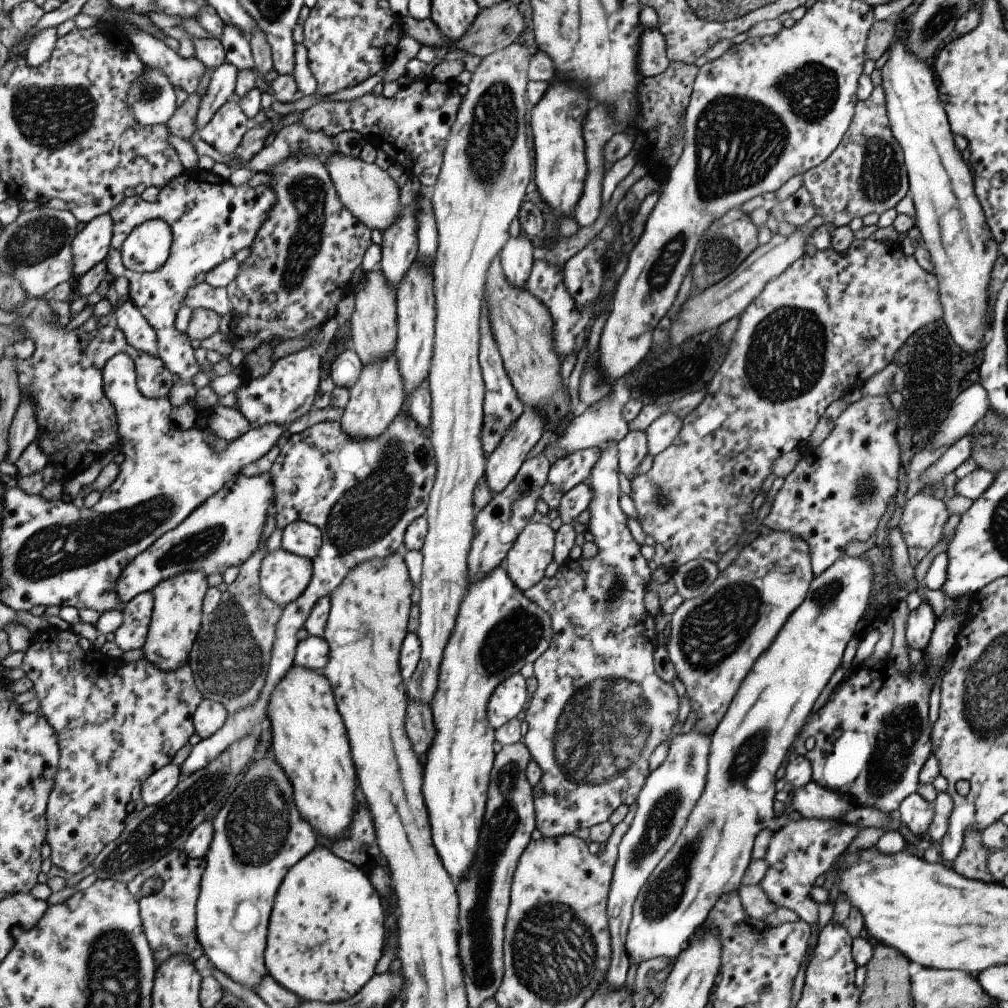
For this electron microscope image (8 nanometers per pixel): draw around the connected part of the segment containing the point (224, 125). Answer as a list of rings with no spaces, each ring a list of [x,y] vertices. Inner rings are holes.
[[[232,102],[222,104],[211,120],[197,131],[199,138],[213,147],[215,152],[229,155],[240,143],[247,127],[247,115]]]

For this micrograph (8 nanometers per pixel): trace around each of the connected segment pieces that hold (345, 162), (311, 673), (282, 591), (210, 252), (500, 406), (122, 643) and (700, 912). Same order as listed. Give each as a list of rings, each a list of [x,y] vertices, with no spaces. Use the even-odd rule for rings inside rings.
[[[335,151],[326,158],[324,165],[326,166],[329,178],[341,204],[344,205],[358,221],[368,226],[370,230],[377,228],[377,230],[383,232],[385,228],[390,227],[392,222],[400,215],[400,191],[397,189],[395,182],[387,175],[387,171],[380,169],[375,163],[366,163],[359,157],[345,156]]]
[[[291,665],[286,673],[274,684],[266,702],[266,717],[271,730],[269,755],[273,752],[273,760],[281,764],[293,786],[293,802],[299,814],[312,826],[320,840],[342,839],[346,835],[353,810],[353,786],[355,786],[355,770],[351,764],[349,744],[345,736],[343,722],[335,710],[333,694],[329,682],[321,672],[313,669]]]
[[[279,547],[265,552],[258,575],[262,594],[276,605],[286,605],[307,588],[312,562]]]
[[[194,167],[161,187],[154,202],[133,195],[125,197],[108,212],[112,220],[112,235],[103,260],[106,272],[109,277],[125,276],[128,280],[128,299],[156,334],[156,354],[165,368],[178,376],[178,382],[173,384],[167,396],[171,408],[193,402],[196,390],[191,378],[201,370],[193,357],[189,337],[174,327],[175,313],[183,305],[185,293],[192,286],[203,283],[209,269],[231,258],[237,251],[248,248],[274,202],[275,195],[267,185],[234,187],[227,179]],[[149,219],[161,219],[170,228],[172,239],[167,260],[161,268],[150,273],[130,271],[122,265],[121,243],[133,227]]]
[[[483,298],[483,304],[480,310],[480,317],[478,320],[478,325],[479,325],[478,363],[482,372],[482,381],[484,382],[484,397],[482,400],[482,427],[481,427],[480,441],[481,441],[481,450],[483,451],[485,458],[487,458],[487,456],[490,454],[492,450],[495,450],[495,448],[497,448],[497,445],[499,444],[499,441],[502,439],[504,432],[512,425],[512,422],[514,420],[517,420],[517,418],[519,418],[519,415],[524,411],[524,404],[518,399],[517,393],[514,391],[513,385],[510,383],[510,380],[507,378],[500,354],[498,353],[495,341],[493,340],[494,336],[491,334],[491,329],[488,321],[488,312],[486,308],[487,306]]]
[[[142,592],[123,604],[122,621],[115,630],[114,642],[124,652],[140,649],[145,642],[152,615],[152,594]]]
[[[845,554],[837,557],[828,569],[813,577],[801,604],[793,610],[789,620],[783,624],[781,632],[775,636],[773,644],[755,660],[753,668],[749,670],[749,676],[745,676],[745,680],[741,682],[725,714],[709,736],[703,792],[693,805],[677,840],[657,862],[632,906],[632,917],[624,942],[629,963],[638,965],[641,960],[649,960],[656,956],[665,956],[673,961],[679,951],[685,948],[694,930],[707,918],[707,913],[716,900],[741,885],[741,877],[749,864],[751,846],[757,832],[767,826],[774,833],[786,823],[785,814],[776,817],[771,810],[775,792],[775,772],[806,721],[805,718],[811,712],[813,702],[817,700],[823,686],[840,665],[845,644],[854,636],[855,624],[868,608],[872,576],[869,561],[864,560],[862,555],[858,558]],[[723,814],[727,818],[723,822],[727,824],[725,830],[723,826],[719,826]]]

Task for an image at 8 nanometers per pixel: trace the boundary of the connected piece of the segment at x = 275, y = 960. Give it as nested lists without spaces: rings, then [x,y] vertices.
[[[317,844],[311,852],[307,853],[300,861],[297,861],[283,877],[279,888],[275,893],[275,900],[272,904],[266,928],[266,945],[264,948],[264,965],[268,975],[273,978],[279,986],[296,994],[301,1001],[321,1001],[322,1003],[336,1003],[347,1000],[350,996],[357,994],[357,991],[373,976],[375,965],[381,956],[383,948],[383,910],[379,904],[379,896],[375,894],[373,886],[365,878],[365,874],[360,868],[355,868],[354,864],[335,856],[325,846]]]

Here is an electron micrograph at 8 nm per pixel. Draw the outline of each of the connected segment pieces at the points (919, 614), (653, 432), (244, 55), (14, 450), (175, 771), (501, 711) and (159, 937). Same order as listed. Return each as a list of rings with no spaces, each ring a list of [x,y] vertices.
[[[922,600],[917,608],[909,611],[905,629],[906,644],[923,652],[928,645],[935,621],[933,610],[927,601]]]
[[[665,408],[644,430],[648,454],[654,457],[665,450],[677,436],[681,425],[682,419]]]
[[[225,23],[218,39],[224,50],[225,62],[232,64],[237,70],[253,66],[248,38],[236,26]]]
[[[20,396],[15,414],[8,428],[8,458],[6,462],[14,464],[23,449],[36,438],[38,424],[31,399]]]
[[[166,764],[159,770],[152,772],[141,785],[140,797],[145,805],[157,804],[163,800],[180,781],[180,768],[175,764]]]
[[[517,673],[505,677],[489,695],[486,719],[492,729],[499,728],[517,716],[527,702],[525,679]]]
[[[172,850],[126,883],[127,890],[134,895],[146,878],[151,876],[161,878],[162,886],[159,892],[139,898],[137,901],[141,926],[156,967],[177,954],[184,954],[188,961],[194,962],[204,953],[195,937],[195,907],[204,868],[204,857],[191,858],[185,856],[181,850]]]

